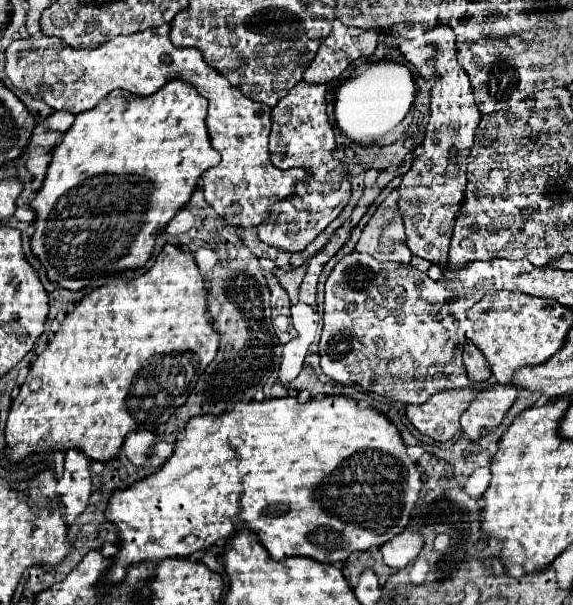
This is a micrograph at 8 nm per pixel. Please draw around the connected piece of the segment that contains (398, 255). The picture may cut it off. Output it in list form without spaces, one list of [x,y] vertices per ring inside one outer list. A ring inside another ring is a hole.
[[[394,188],[386,200],[376,208],[374,216],[362,230],[356,244],[358,252],[366,252],[378,262],[410,264],[412,252],[406,246],[404,222],[398,214],[398,188]]]

